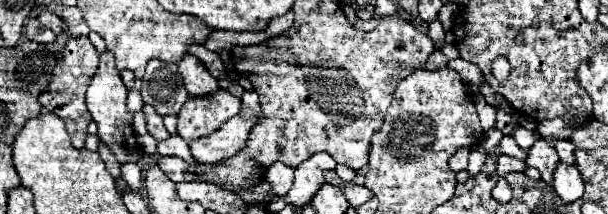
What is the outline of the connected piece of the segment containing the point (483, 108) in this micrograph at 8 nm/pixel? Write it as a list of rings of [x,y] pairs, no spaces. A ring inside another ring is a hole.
[[[477,95],[475,97],[475,107],[477,107],[477,113],[479,113],[479,119],[481,119],[481,127],[487,131],[495,125],[495,107],[491,107],[483,95]]]

